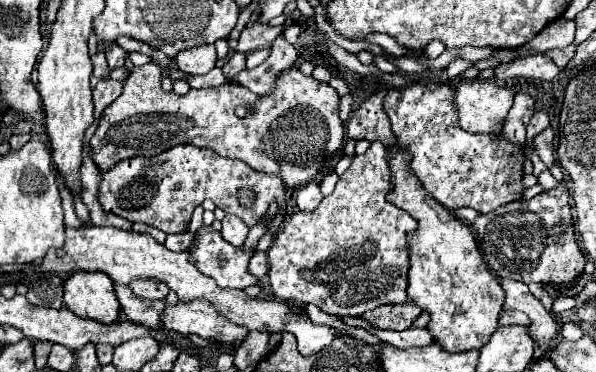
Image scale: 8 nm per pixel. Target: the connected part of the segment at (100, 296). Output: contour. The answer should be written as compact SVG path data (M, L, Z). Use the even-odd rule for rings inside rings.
M75 272L65 282L65 304L79 318L111 324L119 318L121 306L113 280L105 272Z

